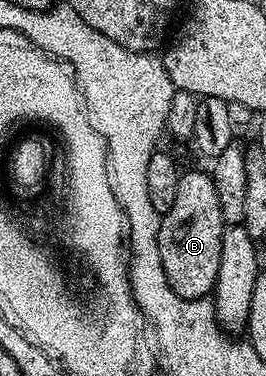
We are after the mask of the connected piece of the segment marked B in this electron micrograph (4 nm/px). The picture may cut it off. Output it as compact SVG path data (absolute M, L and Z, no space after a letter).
M183 171L178 178L172 210L162 216L158 235L160 262L166 281L182 300L201 300L213 293L220 268L223 231L213 179L207 173L205 176L202 172Z

